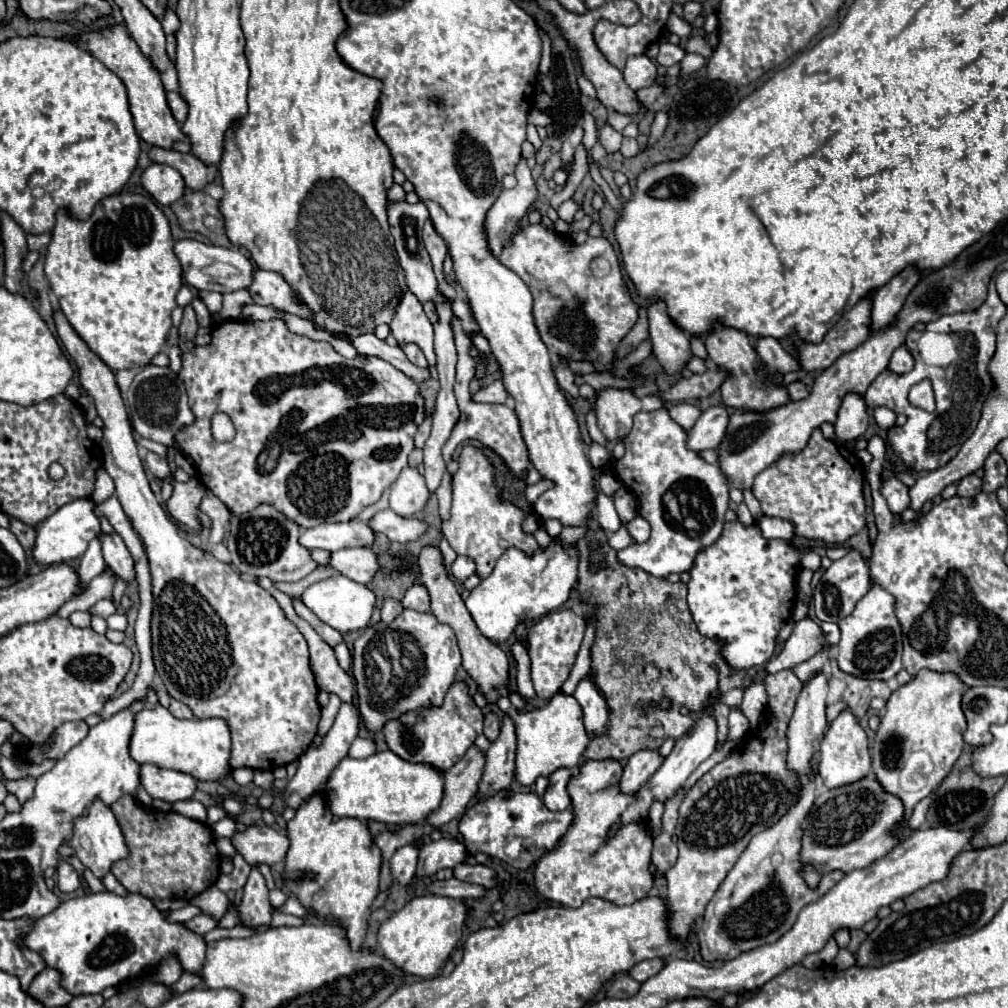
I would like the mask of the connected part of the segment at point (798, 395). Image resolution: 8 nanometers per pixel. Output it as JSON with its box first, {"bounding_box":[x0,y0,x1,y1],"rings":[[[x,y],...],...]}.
{"bounding_box":[788,381,808,401],"rings":[[[794,381],[794,383],[790,383],[790,385],[788,385],[788,393],[790,393],[790,397],[792,397],[794,401],[802,401],[802,399],[806,399],[808,389],[806,389],[806,385],[804,385],[804,383]]]}

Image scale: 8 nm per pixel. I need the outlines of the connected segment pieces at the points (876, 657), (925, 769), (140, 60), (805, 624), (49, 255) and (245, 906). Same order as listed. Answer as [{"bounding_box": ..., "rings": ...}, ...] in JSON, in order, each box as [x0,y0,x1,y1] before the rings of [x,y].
[{"bounding_box":[838,585,902,681],"rings":[[[874,585],[868,595],[856,605],[854,613],[848,615],[846,619],[842,619],[838,623],[840,627],[840,643],[838,643],[838,667],[854,677],[862,677],[862,679],[880,679],[880,681],[888,681],[892,677],[896,677],[896,673],[902,669],[902,627],[894,615],[894,597],[890,593],[886,593],[882,587]]]},{"bounding_box":[872,669,966,825],"rings":[[[922,669],[916,679],[896,689],[882,715],[872,749],[872,773],[890,795],[898,795],[904,805],[902,825],[908,823],[918,801],[928,797],[962,753],[966,719],[960,707],[966,685],[954,673],[934,673]]]},{"bounding_box":[78,25,184,149],"rings":[[[110,25],[100,31],[82,33],[78,37],[78,41],[82,41],[86,45],[90,55],[94,55],[98,61],[102,61],[110,71],[114,71],[122,79],[122,83],[126,85],[126,91],[128,91],[130,113],[134,117],[136,131],[148,145],[172,149],[174,141],[184,139],[184,133],[182,133],[180,125],[176,123],[176,119],[172,117],[170,107],[166,103],[166,91],[162,87],[158,69],[154,69],[150,59],[146,59],[146,55],[134,43],[134,39],[130,37],[130,33],[124,25]]]},{"bounding_box":[764,617,822,675],"rings":[[[810,617],[794,623],[792,635],[786,639],[782,653],[774,659],[770,659],[764,667],[766,675],[776,673],[780,669],[792,669],[798,663],[804,663],[806,659],[814,657],[822,649],[822,631],[818,623],[814,623]]]},{"bounding_box":[46,193,182,371],"rings":[[[116,193],[106,197],[88,221],[72,219],[64,209],[56,213],[56,227],[46,251],[46,277],[72,329],[114,371],[148,365],[166,345],[176,293],[182,287],[182,267],[172,245],[168,219],[148,195]]]},{"bounding_box":[238,867,272,925],"rings":[[[252,867],[250,877],[244,885],[244,897],[238,907],[242,925],[270,925],[272,919],[272,905],[268,901],[268,887],[258,871],[258,867]]]}]

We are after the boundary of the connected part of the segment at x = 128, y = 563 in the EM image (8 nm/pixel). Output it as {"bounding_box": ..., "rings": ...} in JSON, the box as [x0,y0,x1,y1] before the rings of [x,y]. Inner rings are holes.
{"bounding_box":[98,533,136,581],"rings":[[[100,533],[98,535],[100,543],[102,543],[102,555],[106,565],[124,581],[132,581],[136,577],[134,573],[134,559],[130,555],[130,551],[126,549],[122,537],[118,533]]]}

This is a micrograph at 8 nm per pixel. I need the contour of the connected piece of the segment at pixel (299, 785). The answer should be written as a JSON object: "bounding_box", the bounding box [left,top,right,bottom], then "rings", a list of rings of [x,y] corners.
{"bounding_box":[284,703,360,809],"rings":[[[344,703],[336,715],[336,721],[332,725],[332,729],[326,733],[322,745],[318,749],[308,749],[302,757],[300,757],[300,767],[296,771],[296,775],[292,777],[292,781],[286,785],[284,789],[284,803],[286,807],[292,807],[292,809],[298,809],[302,801],[306,801],[308,797],[316,795],[316,793],[322,793],[322,787],[326,785],[326,779],[330,777],[330,771],[348,755],[348,747],[350,743],[356,739],[358,735],[358,729],[360,729],[360,715],[358,715],[358,709],[352,705],[352,703]]]}

